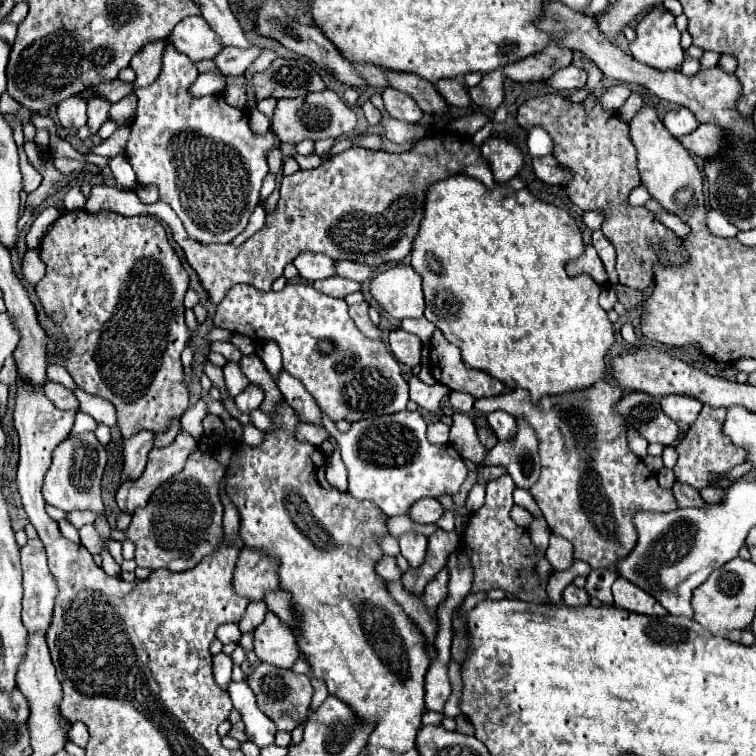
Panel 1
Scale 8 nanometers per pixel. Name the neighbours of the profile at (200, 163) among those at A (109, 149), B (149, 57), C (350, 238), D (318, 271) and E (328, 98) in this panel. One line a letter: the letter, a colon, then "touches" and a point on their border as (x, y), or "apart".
A: touches (127, 138)
B: touches (160, 69)
C: touches (186, 230)
D: apart
E: touches (275, 135)

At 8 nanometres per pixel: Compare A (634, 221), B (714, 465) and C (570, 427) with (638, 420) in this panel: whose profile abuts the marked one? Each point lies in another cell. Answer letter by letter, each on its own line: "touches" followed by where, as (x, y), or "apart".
A: apart
B: touches (679, 437)
C: touches (618, 411)

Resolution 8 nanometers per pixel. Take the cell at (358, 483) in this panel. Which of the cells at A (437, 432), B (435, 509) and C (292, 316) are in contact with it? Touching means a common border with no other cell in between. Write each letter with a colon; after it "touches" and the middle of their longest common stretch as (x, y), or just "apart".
A: touches (430, 441)
B: touches (419, 500)
C: touches (379, 416)

